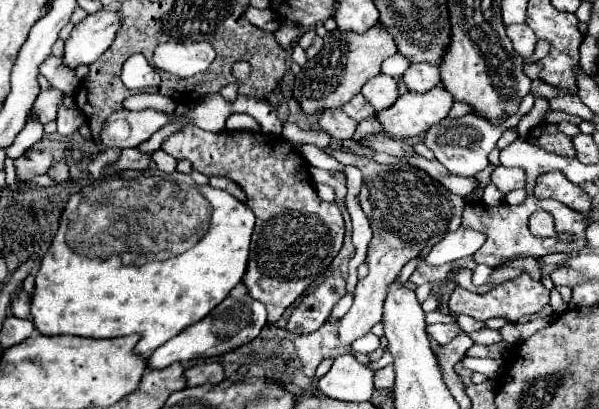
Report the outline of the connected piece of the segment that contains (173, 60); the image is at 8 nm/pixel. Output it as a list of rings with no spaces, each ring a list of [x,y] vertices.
[[[161,43],[153,53],[157,69],[173,73],[177,77],[191,77],[205,71],[215,59],[215,51],[209,43]]]

